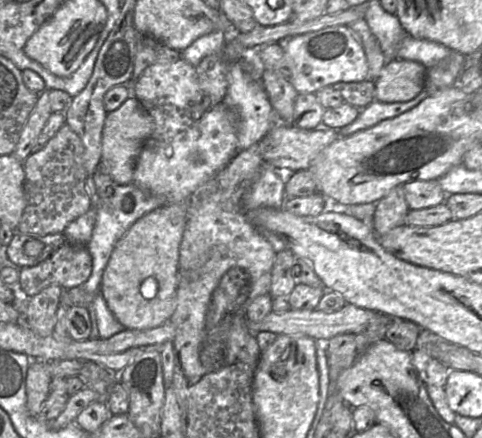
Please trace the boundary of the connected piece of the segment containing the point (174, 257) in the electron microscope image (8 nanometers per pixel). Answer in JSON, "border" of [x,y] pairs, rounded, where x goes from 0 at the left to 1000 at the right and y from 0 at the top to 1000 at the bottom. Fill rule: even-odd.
{"border":[[[386,463],[342,466],[299,491],[243,553],[212,628],[207,669],[239,726],[266,753],[303,753],[346,737],[365,705],[373,559],[388,505]]]}

